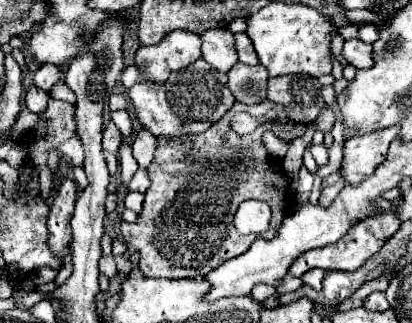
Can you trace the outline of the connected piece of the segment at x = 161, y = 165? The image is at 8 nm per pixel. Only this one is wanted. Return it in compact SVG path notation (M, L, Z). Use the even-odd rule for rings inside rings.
M270 100L256 106L244 106L236 102L220 122L214 122L204 134L180 136L180 138L158 138L158 148L152 164L148 166L150 188L146 192L144 208L138 214L136 224L122 224L122 240L128 248L140 254L140 272L148 278L202 278L222 262L244 254L256 234L242 236L234 226L234 214L244 200L264 200L272 208L276 226L260 234L270 240L282 218L290 212L290 180L276 170L274 162L268 160L268 152L262 146L262 134L272 130L276 136L292 142L302 136L304 130L294 126L286 116L286 110ZM268 110L276 110L278 118L264 122L252 134L238 136L230 128L230 120L236 112L250 112L252 116L264 116Z

